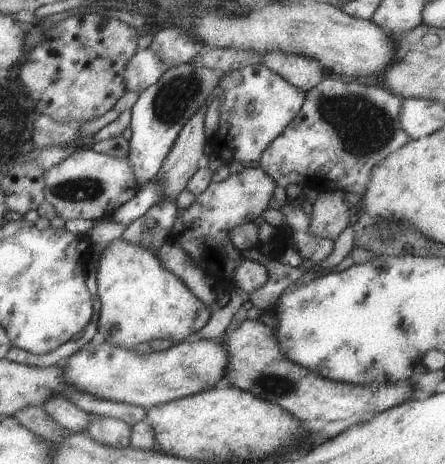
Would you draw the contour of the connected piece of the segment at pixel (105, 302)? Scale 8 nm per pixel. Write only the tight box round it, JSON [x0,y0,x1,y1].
[96,237,212,349]

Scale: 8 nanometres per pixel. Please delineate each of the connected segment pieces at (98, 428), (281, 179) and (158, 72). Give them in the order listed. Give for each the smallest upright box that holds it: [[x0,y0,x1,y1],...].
[[88,417,132,448],[260,78,411,197],[124,50,165,92]]

